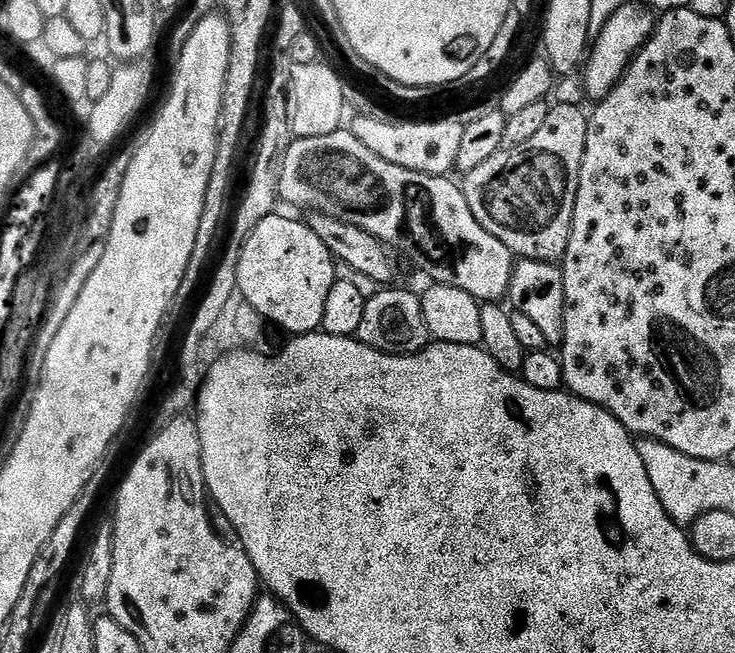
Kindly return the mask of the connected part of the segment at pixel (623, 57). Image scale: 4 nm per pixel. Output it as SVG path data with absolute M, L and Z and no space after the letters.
M629 2L626 6L619 8L608 20L604 31L599 33L597 40L600 41L597 44L595 41L591 45L586 56L586 63L582 68L584 94L589 101L599 102L606 94L610 94L612 87L624 77L624 72L631 64L632 57L652 37L652 32L656 29L657 17L654 15L653 9L643 3L640 4Z

